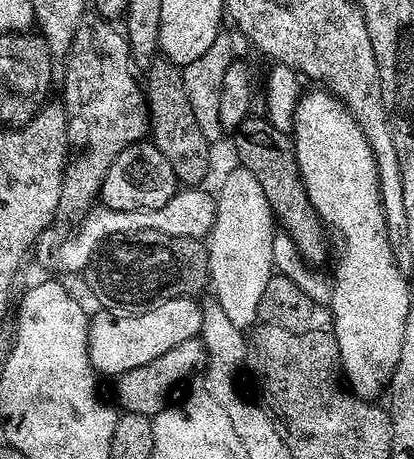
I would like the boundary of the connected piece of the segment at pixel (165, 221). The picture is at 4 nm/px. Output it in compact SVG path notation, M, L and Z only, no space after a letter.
M183 188L175 193L173 200L156 210L111 210L96 204L78 219L72 234L54 238L51 232L44 233L33 247L33 258L43 266L59 274L75 274L86 271L95 253L104 242L118 238L120 234L131 234L134 230L156 230L169 236L206 239L214 228L216 199L202 188Z

